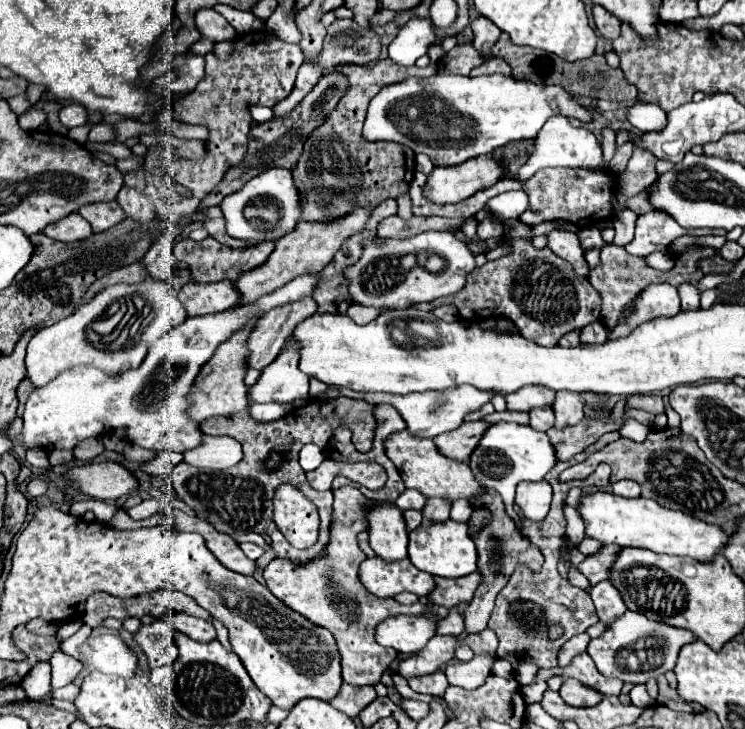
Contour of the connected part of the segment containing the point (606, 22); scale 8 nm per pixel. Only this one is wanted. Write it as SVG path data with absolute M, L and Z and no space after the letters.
M594 6L592 12L594 12L594 22L598 32L608 40L616 40L620 36L620 20L612 16L608 10L604 10L602 6Z

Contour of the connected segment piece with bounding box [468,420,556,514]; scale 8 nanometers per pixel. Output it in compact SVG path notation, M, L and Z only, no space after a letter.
M500 420L500 422L494 422L488 426L488 430L480 438L478 446L470 454L468 464L470 464L474 478L484 488L496 490L506 504L506 512L512 514L514 488L518 486L518 482L542 480L546 476L546 472L556 464L556 456L554 456L554 448L552 448L546 432L538 432L530 426L522 426L516 422Z

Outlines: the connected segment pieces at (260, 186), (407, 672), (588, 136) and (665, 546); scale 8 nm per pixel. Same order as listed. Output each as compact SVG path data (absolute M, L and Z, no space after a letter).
M268 168L266 172L254 176L254 180L246 182L242 190L234 192L232 196L226 196L220 204L224 220L226 220L226 232L232 238L244 240L244 242L276 242L288 232L294 230L294 226L300 220L300 208L302 208L302 196L296 190L292 172L286 168Z
M432 636L420 652L398 662L398 674L410 680L436 672L440 666L446 666L454 658L456 644L460 644L456 636Z
M552 116L546 120L542 130L538 132L538 138L534 142L534 150L530 154L530 160L520 168L518 180L528 180L538 172L540 168L548 166L564 166L564 168L596 168L596 170L608 170L610 166L602 160L602 150L596 140L596 136L586 128L574 128L564 116Z
M594 492L582 494L578 502L578 514L584 520L586 536L594 538L602 544L618 544L618 546L634 546L648 548L658 554L672 556L690 556L696 560L712 560L716 552L726 544L728 536L712 524L686 516L678 510L664 508L648 498L624 498L612 492Z

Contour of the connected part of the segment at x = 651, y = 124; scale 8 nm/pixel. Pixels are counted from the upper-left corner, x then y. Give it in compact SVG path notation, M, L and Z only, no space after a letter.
M636 102L628 110L628 120L640 132L652 132L652 130L660 130L666 124L666 112L656 104Z

